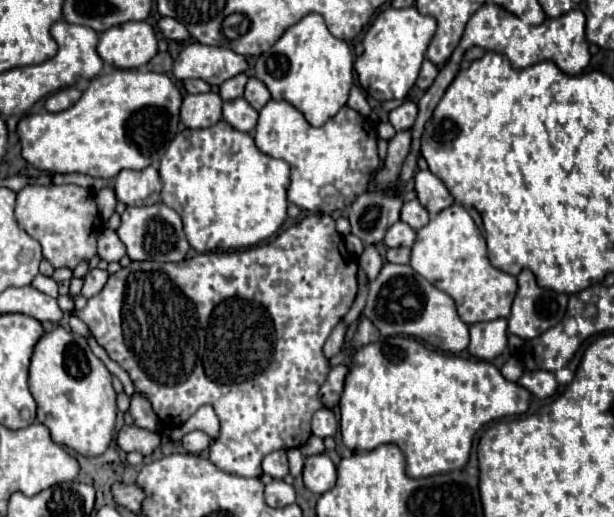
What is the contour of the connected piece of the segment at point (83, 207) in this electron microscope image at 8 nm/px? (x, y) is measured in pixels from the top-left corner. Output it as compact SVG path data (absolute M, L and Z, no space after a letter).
M28 184L16 196L16 220L18 226L40 242L44 258L54 270L74 270L80 262L96 256L96 238L102 228L102 220L96 208L94 194L78 184Z

